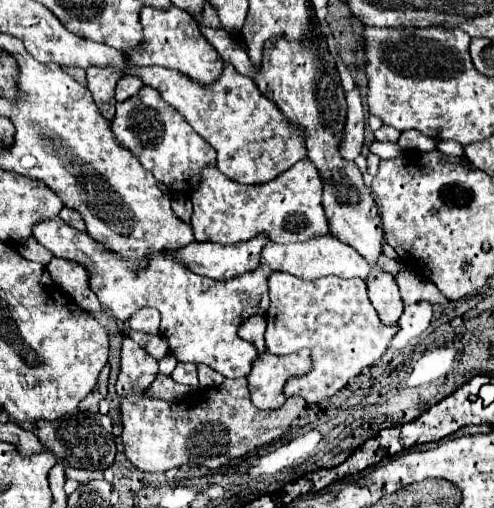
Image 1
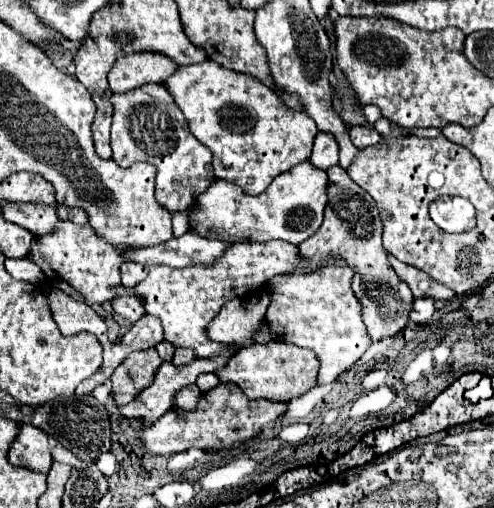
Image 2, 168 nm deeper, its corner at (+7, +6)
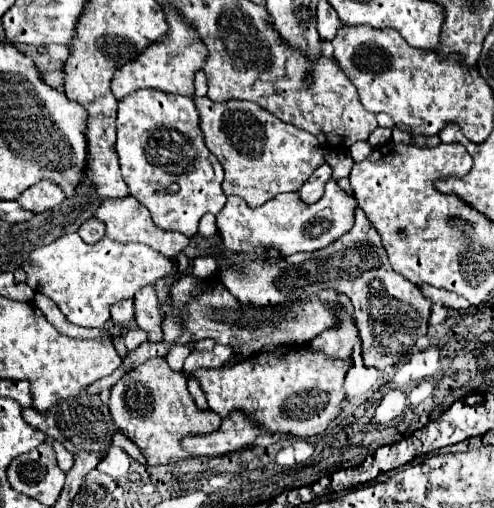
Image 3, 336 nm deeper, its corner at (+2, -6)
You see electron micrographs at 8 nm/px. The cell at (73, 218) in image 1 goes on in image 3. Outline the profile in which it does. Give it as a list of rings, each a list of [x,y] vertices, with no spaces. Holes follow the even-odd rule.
[[[95,218],[85,220],[85,222],[81,224],[81,228],[77,230],[77,234],[79,234],[85,242],[93,244],[93,242],[97,242],[97,240],[101,240],[101,238],[105,236],[105,224],[101,224],[101,222],[95,220]]]

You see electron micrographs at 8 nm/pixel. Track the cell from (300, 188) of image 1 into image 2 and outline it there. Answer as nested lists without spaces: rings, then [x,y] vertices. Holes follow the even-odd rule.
[[[310,162],[296,164],[290,172],[284,172],[272,180],[272,184],[260,194],[260,196],[248,196],[244,194],[236,184],[226,182],[226,180],[216,180],[208,192],[200,194],[196,198],[196,204],[192,206],[194,210],[190,212],[190,230],[196,232],[202,238],[214,238],[214,240],[224,240],[228,244],[236,242],[268,242],[268,240],[284,240],[290,244],[300,244],[302,240],[310,238],[322,224],[324,208],[328,204],[328,176],[324,170],[314,168]]]

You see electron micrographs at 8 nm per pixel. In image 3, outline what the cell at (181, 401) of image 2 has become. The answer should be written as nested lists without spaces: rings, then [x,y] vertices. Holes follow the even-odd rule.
[[[151,358],[143,366],[127,372],[111,388],[109,410],[119,430],[135,444],[141,444],[147,464],[171,464],[189,458],[181,450],[179,440],[187,434],[207,434],[221,426],[221,416],[217,412],[197,408],[187,390],[187,378],[181,372],[173,372],[165,358]]]

